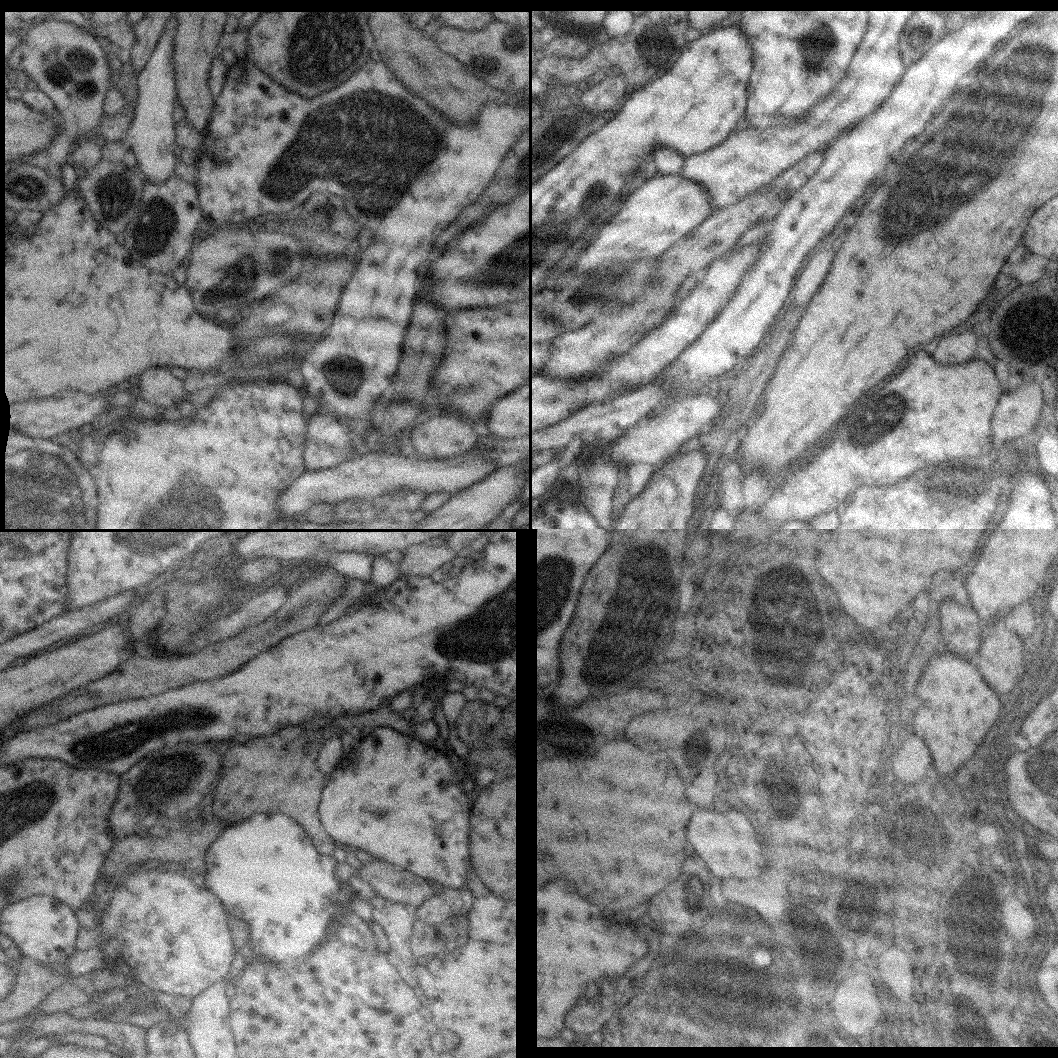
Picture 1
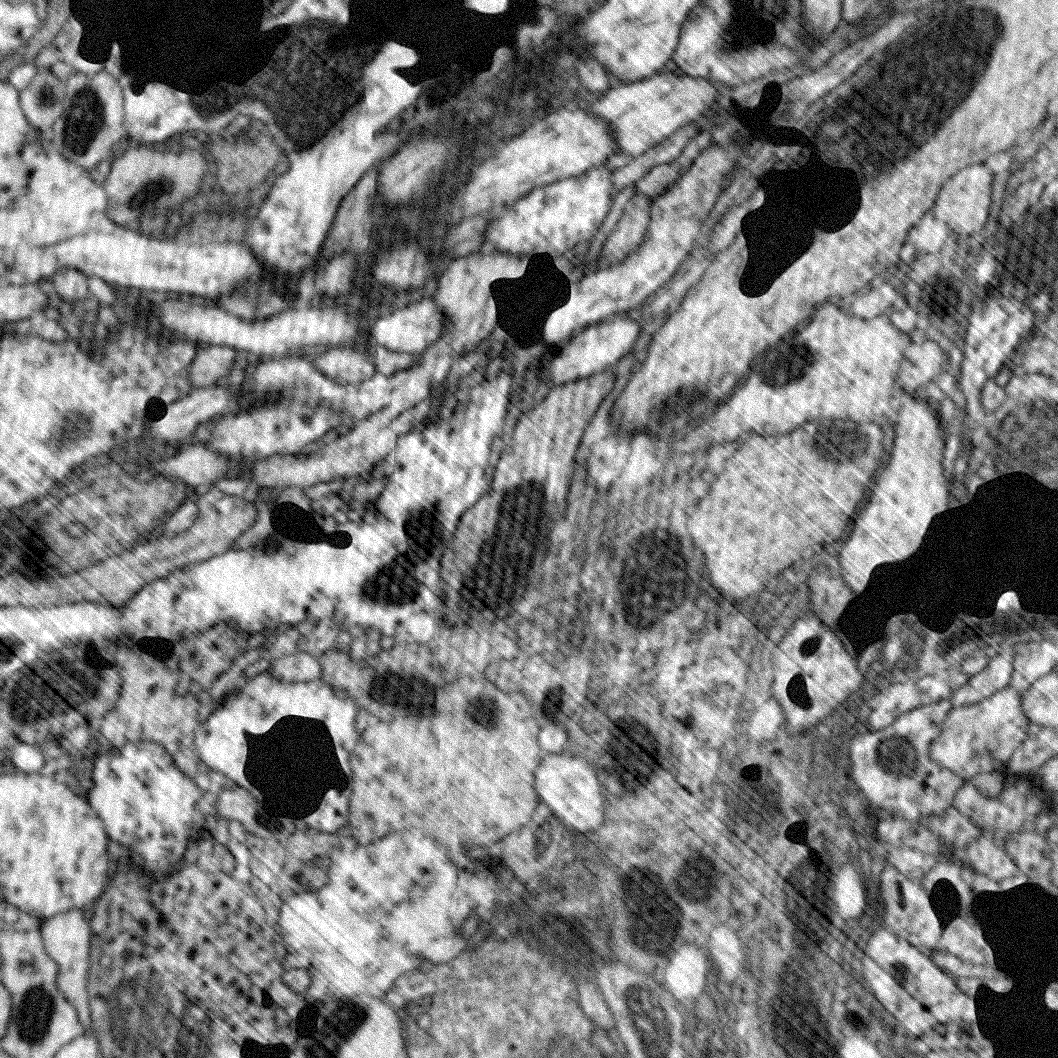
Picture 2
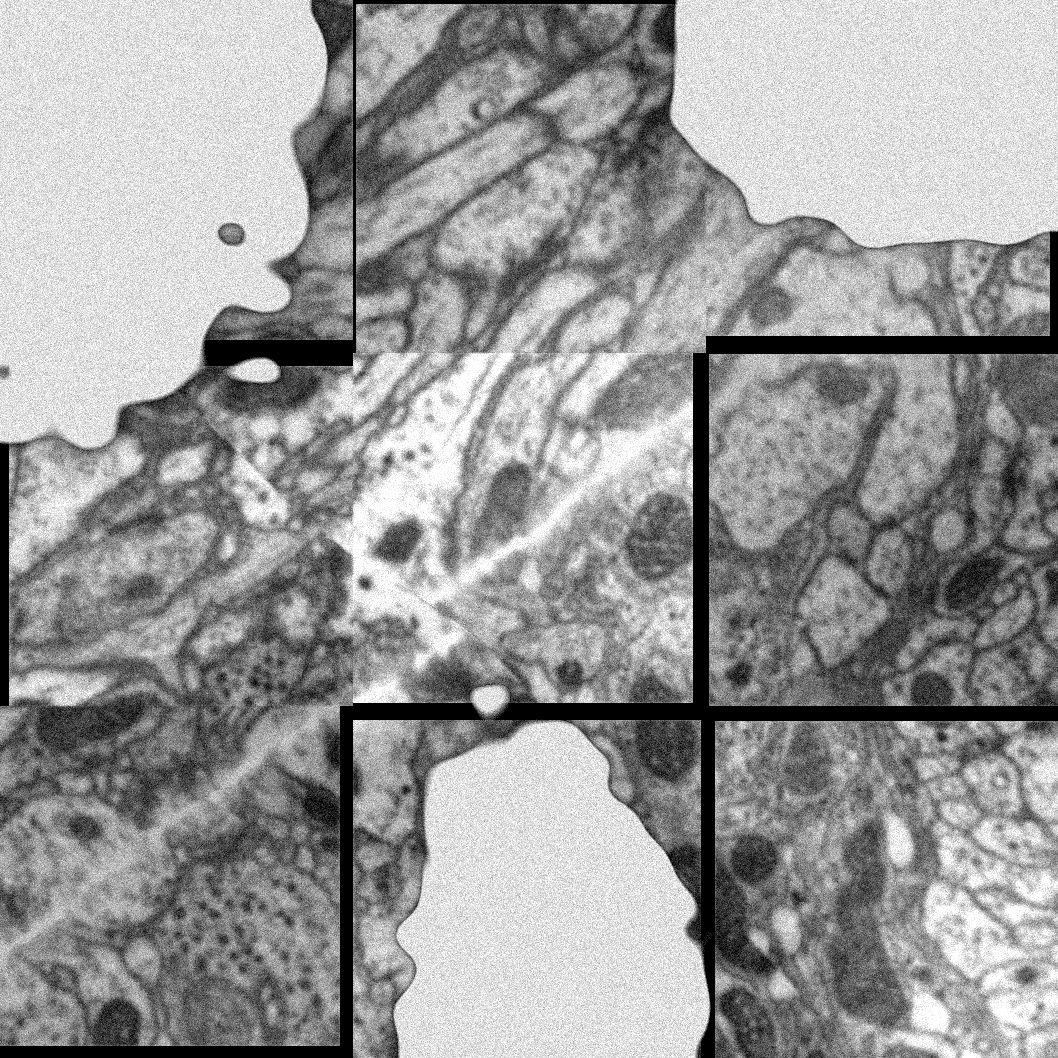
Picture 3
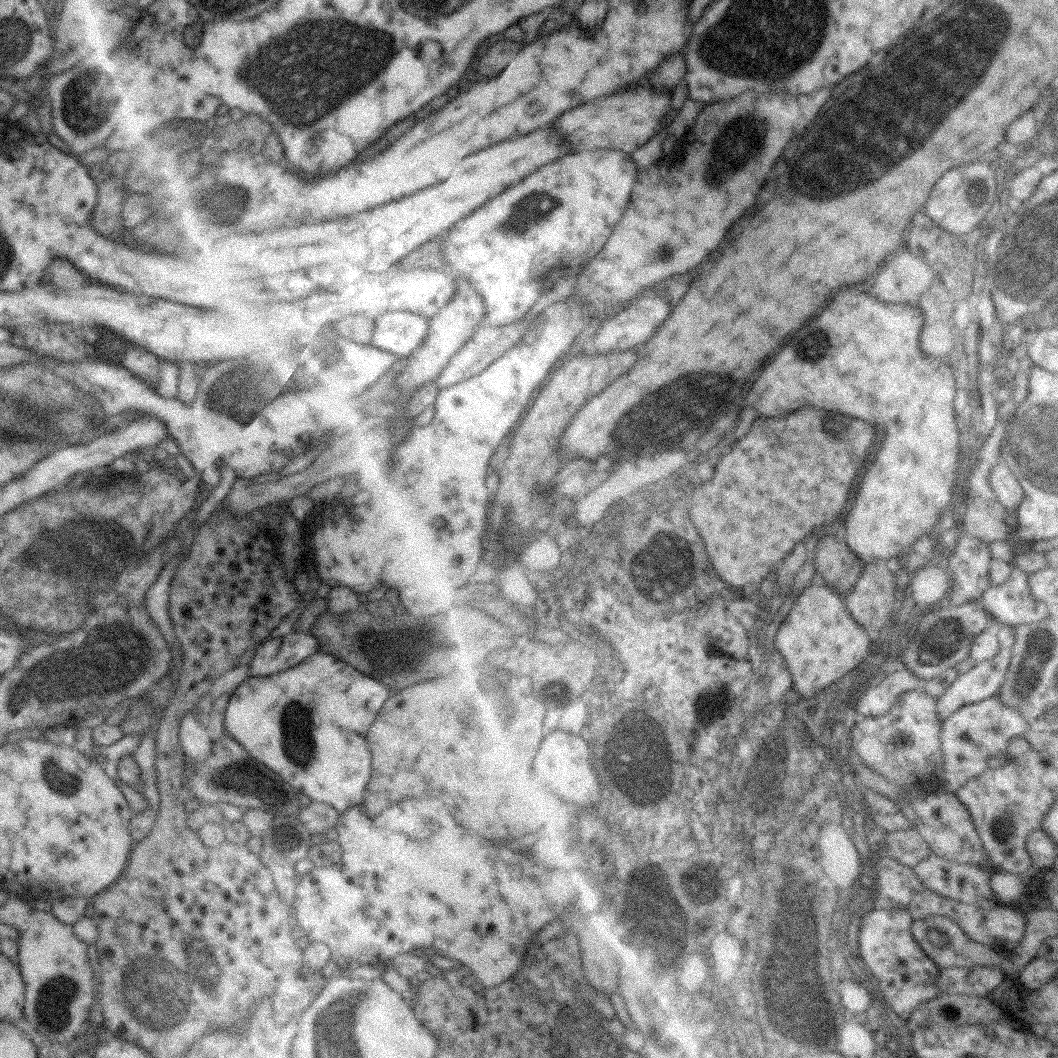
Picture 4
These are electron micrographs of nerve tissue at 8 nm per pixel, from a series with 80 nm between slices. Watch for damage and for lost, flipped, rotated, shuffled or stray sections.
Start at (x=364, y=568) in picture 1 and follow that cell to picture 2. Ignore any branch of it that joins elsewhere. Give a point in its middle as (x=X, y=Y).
(x=312, y=405)

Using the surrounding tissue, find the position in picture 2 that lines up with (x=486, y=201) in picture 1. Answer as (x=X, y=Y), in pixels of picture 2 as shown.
(x=407, y=112)

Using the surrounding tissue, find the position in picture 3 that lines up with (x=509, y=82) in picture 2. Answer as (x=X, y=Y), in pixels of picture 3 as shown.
(x=466, y=79)

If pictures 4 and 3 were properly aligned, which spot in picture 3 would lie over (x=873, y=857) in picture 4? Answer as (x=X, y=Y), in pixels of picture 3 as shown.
(x=921, y=821)

